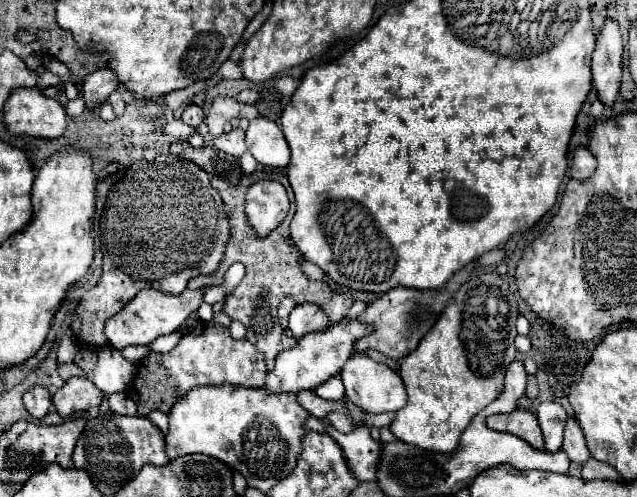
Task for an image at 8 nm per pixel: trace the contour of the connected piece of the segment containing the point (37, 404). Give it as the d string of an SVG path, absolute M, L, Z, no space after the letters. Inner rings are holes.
M35 386L23 394L23 404L31 416L43 418L51 410L51 394L43 386Z

